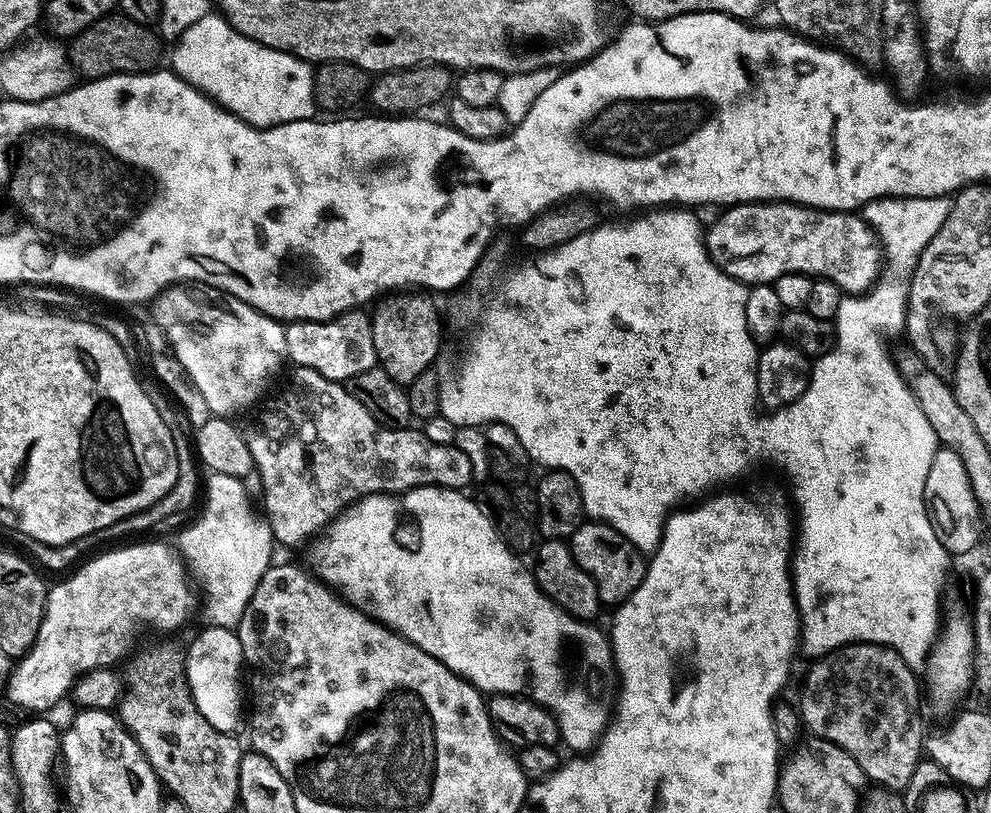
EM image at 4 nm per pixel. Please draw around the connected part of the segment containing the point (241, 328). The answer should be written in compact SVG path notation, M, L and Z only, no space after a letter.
M188 282L174 284L151 301L151 308L161 334L168 339L167 347L206 398L213 417L232 418L235 412L250 407L267 390L268 383L279 374L280 367L288 360L285 325L225 292L193 286Z

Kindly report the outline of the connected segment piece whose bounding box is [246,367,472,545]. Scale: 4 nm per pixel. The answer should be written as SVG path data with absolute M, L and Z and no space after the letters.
M293 367L291 371L292 377L284 393L261 414L260 428L246 436L255 475L260 475L260 484L264 487L262 512L277 545L303 545L311 541L327 529L344 509L364 496L373 496L375 492L399 494L426 486L467 489L472 480L472 460L460 446L432 442L416 426L385 428L341 381L326 378L318 374L318 370L309 368Z

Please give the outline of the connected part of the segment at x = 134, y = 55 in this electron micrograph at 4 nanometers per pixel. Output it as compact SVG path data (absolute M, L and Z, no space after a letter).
M109 14L75 37L70 56L79 73L87 79L100 79L118 73L153 71L162 58L164 46L159 33L149 25L132 21L123 14Z

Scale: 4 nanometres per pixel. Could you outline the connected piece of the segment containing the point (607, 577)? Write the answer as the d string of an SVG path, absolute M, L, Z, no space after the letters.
M586 522L582 526L578 526L578 530L574 530L574 534L570 538L570 547L574 562L578 562L578 566L582 570L586 570L586 574L590 574L590 578L598 590L601 605L619 606L623 600L630 598L630 594L634 594L634 590L638 590L646 567L645 553L639 552L609 524Z

